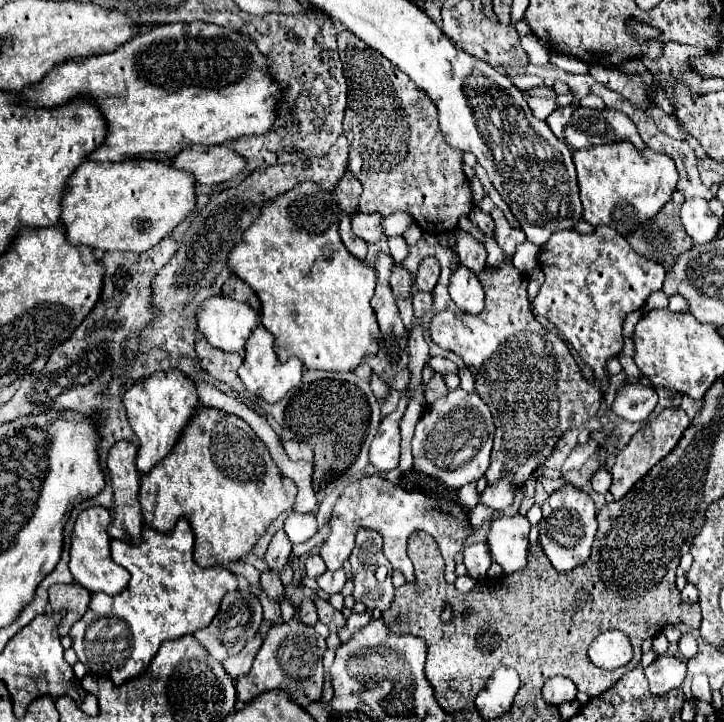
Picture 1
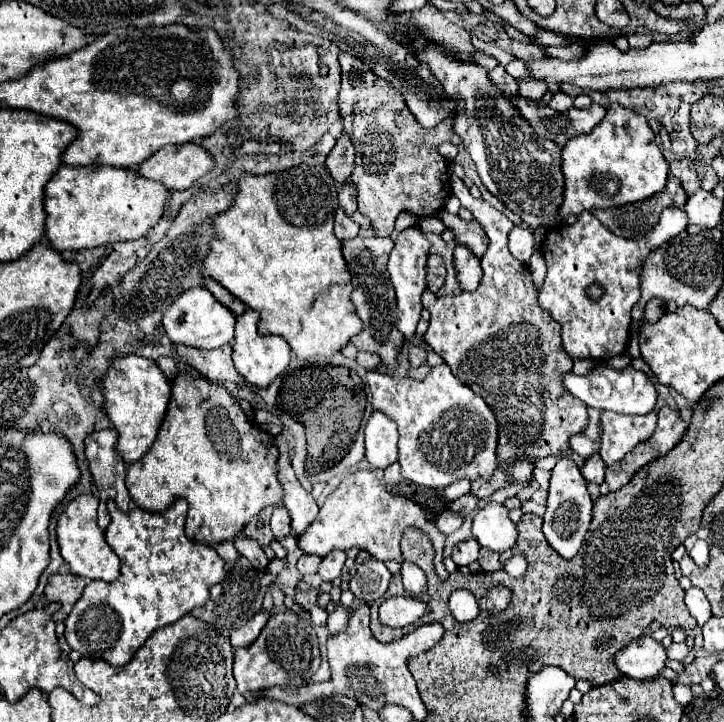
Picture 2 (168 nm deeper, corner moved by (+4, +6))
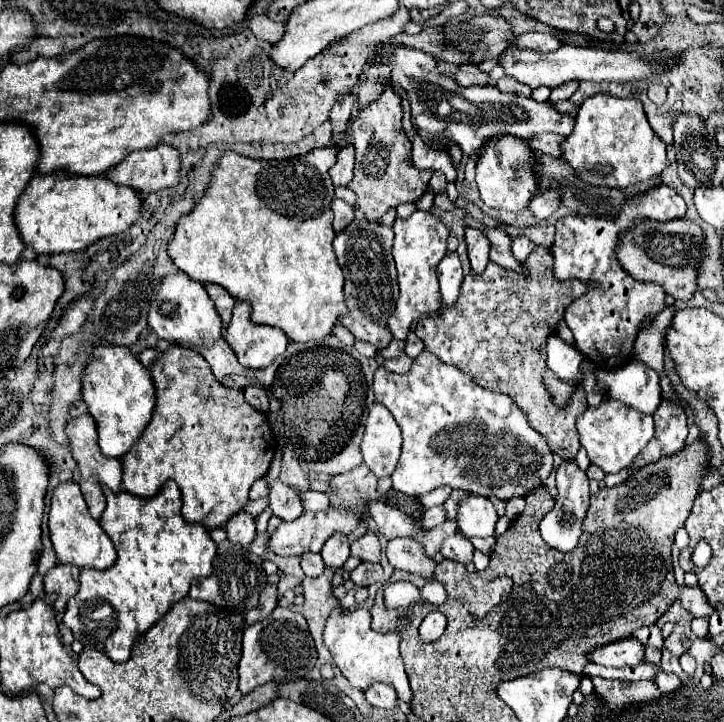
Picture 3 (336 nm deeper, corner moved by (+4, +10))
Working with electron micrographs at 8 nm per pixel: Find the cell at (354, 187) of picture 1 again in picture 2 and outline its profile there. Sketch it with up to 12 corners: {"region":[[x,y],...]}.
{"region":[[349,134],[337,138],[325,166],[337,184],[351,180],[355,146]]}

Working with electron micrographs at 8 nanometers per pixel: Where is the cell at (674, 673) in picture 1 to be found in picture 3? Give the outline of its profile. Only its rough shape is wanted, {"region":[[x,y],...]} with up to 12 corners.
{"region":[[637,638],[595,648],[591,662],[601,666],[639,666],[645,646]]}

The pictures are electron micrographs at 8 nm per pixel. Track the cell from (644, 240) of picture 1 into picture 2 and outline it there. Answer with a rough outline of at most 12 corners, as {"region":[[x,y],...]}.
{"region":[[675,176],[643,202],[593,216],[617,236],[635,238],[655,226],[667,206],[683,208],[687,194]]}

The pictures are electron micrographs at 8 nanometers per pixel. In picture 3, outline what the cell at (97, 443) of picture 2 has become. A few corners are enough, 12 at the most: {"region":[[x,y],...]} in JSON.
{"region":[[91,414],[67,424],[79,486],[95,520],[101,484],[121,492],[121,462],[99,452]]}

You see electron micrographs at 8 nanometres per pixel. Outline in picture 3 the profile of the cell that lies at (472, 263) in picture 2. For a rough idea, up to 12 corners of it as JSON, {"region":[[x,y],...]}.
{"region":[[465,228],[471,272],[483,274],[489,242],[481,230]]}

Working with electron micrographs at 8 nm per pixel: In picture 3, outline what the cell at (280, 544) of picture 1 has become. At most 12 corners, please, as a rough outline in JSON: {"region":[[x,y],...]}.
{"region":[[275,456],[265,476],[269,508],[291,522],[303,506],[297,492],[279,480],[281,460]]}

